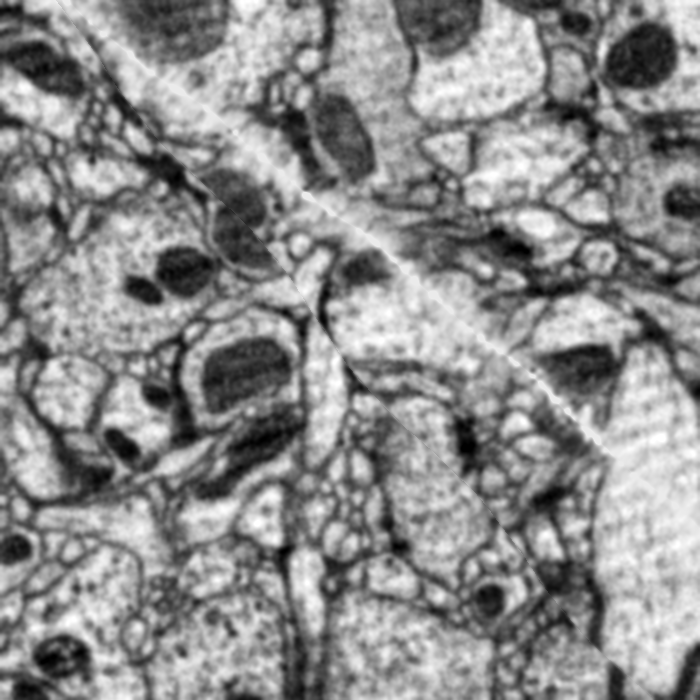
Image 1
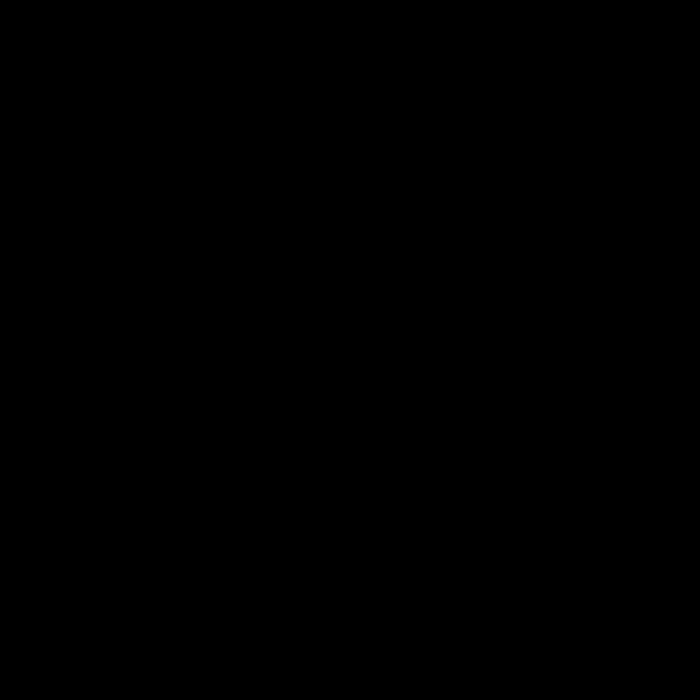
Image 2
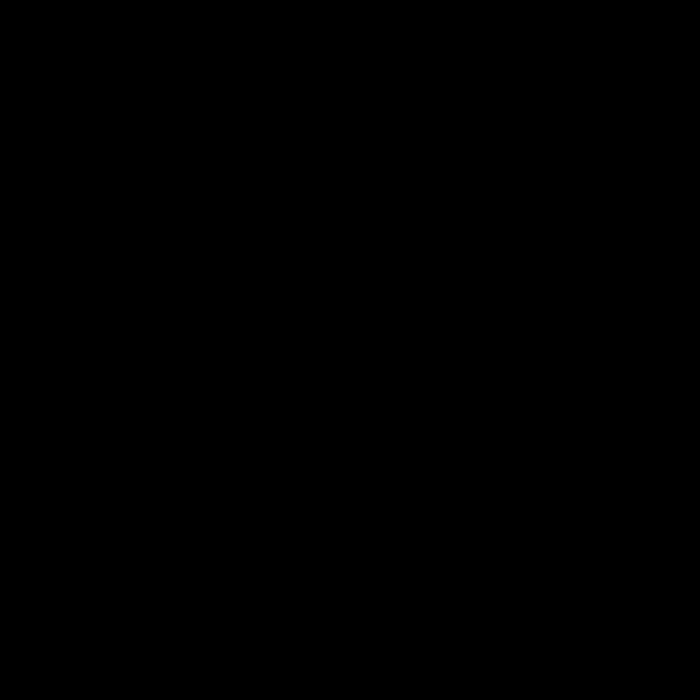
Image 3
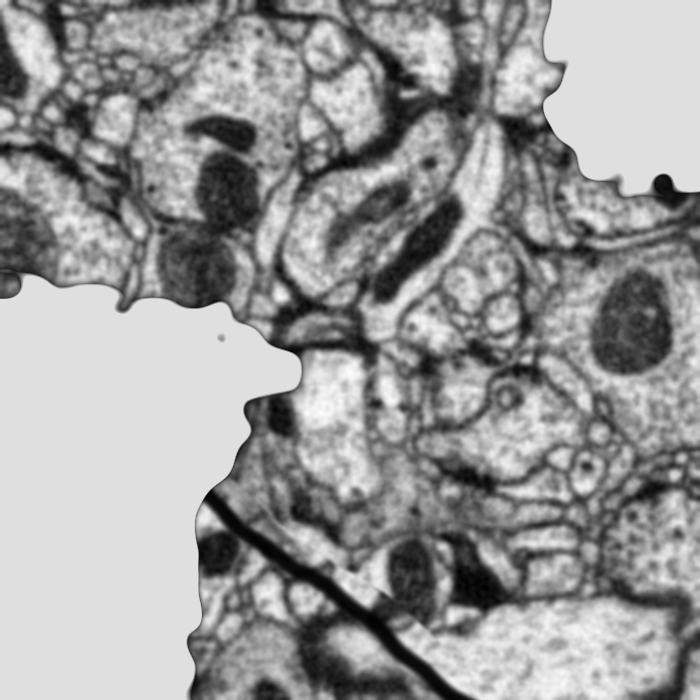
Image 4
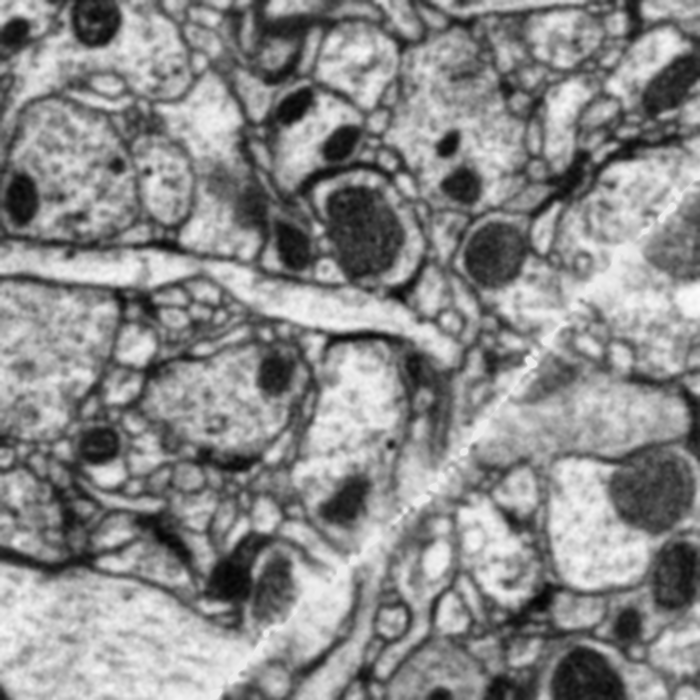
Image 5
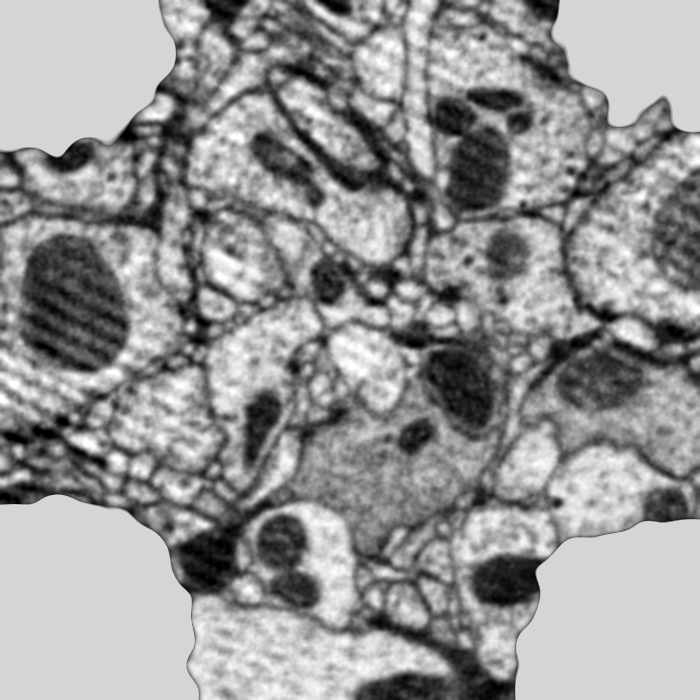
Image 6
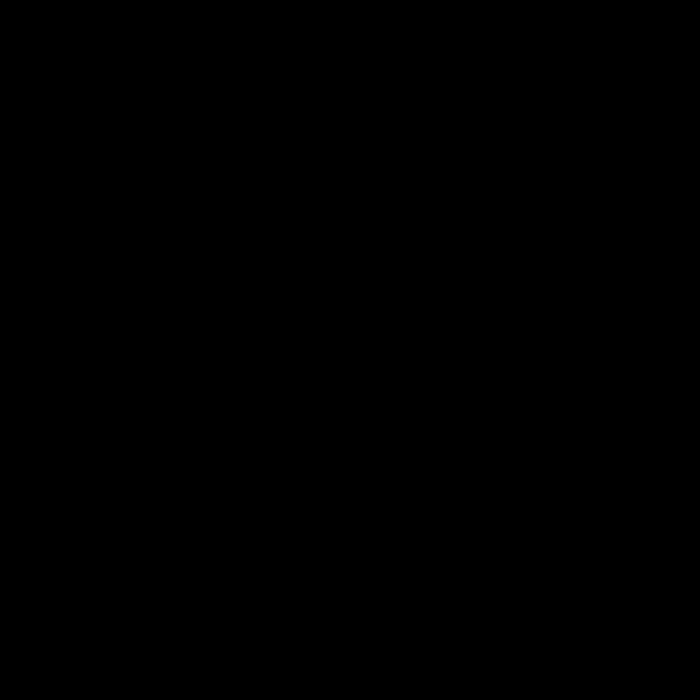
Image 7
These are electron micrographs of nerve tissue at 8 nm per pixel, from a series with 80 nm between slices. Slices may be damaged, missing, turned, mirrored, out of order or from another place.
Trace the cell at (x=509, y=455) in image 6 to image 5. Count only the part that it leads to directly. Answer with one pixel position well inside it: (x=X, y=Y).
(x=518, y=493)

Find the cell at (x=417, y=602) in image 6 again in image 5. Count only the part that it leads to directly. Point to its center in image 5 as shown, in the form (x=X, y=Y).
(x=393, y=622)

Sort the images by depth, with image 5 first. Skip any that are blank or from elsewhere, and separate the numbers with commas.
5, 1, 4, 6

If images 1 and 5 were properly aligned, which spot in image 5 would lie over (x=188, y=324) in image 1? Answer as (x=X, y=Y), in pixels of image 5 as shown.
(x=412, y=182)

